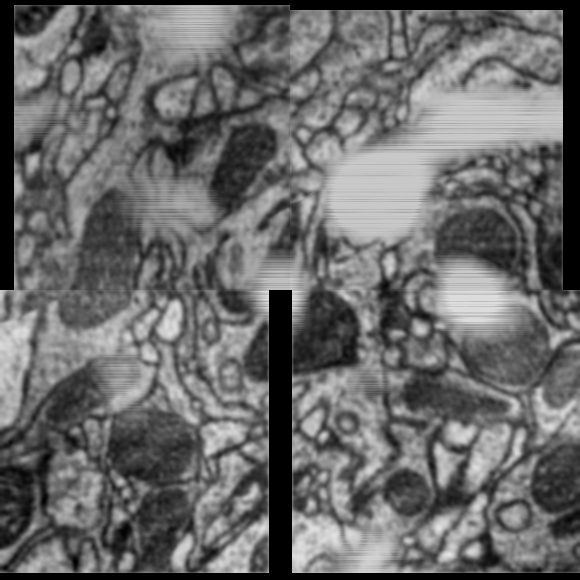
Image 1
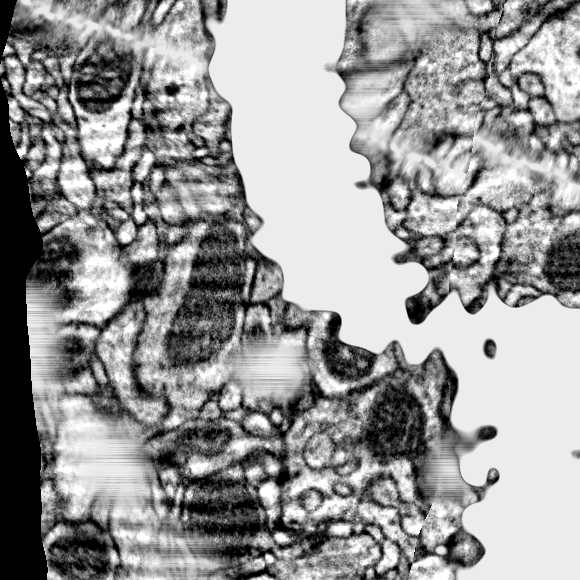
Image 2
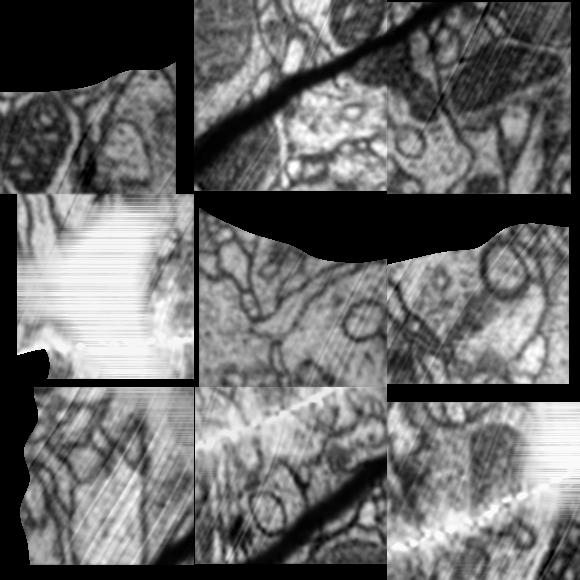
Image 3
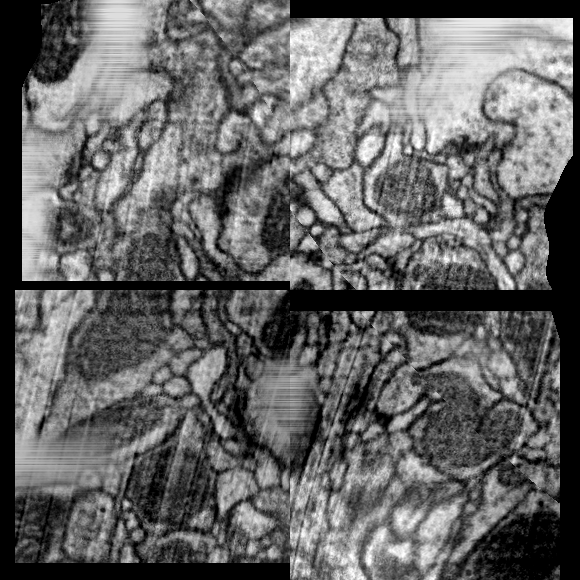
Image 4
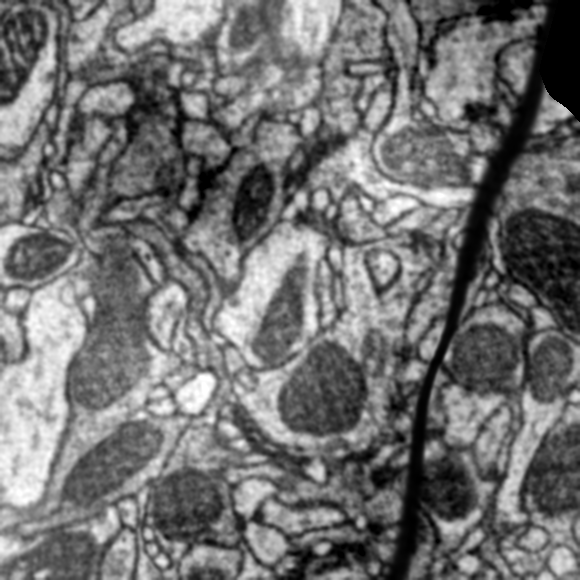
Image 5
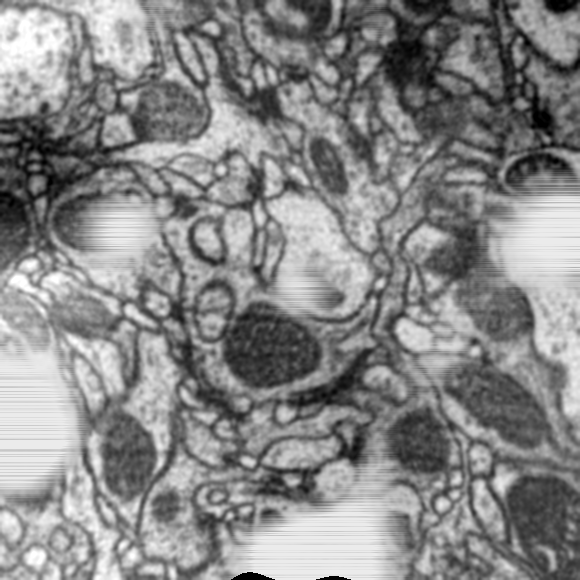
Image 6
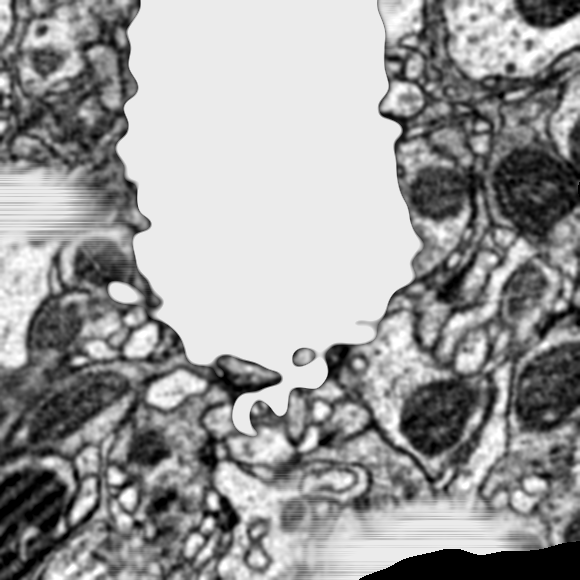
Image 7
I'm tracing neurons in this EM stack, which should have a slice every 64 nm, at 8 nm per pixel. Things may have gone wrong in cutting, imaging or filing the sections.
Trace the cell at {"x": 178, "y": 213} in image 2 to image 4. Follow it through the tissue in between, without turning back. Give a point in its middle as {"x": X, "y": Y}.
{"x": 113, "y": 181}

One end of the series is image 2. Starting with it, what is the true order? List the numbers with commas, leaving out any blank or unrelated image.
2, 3, 1, 4, 5, 6, 7

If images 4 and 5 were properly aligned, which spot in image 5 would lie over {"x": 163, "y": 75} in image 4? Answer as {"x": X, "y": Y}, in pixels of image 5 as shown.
{"x": 117, "y": 92}

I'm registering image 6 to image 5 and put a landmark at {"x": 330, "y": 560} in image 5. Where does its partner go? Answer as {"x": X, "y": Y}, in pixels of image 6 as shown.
{"x": 285, "y": 495}

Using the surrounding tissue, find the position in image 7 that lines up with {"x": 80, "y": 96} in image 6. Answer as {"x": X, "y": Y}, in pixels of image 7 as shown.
{"x": 440, "y": 62}

